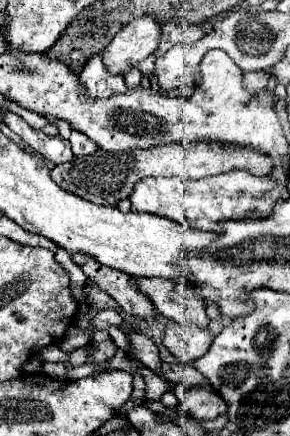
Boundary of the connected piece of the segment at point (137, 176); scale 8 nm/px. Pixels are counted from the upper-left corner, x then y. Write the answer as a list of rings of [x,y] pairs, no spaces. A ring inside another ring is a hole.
[[[194,142],[188,146],[172,144],[172,146],[158,146],[152,150],[130,150],[120,154],[108,154],[104,150],[96,150],[96,154],[88,158],[74,158],[72,162],[58,164],[50,170],[50,178],[64,188],[92,204],[100,206],[116,206],[120,200],[132,194],[132,186],[148,176],[184,176],[192,180],[200,180],[206,176],[224,174],[230,170],[248,170],[256,176],[268,176],[272,170],[272,162],[254,150],[224,150],[224,146],[216,146],[214,142]]]

